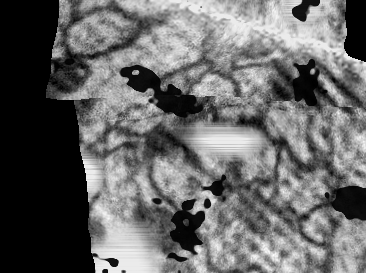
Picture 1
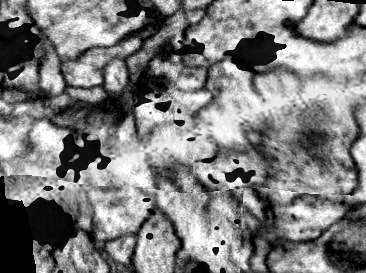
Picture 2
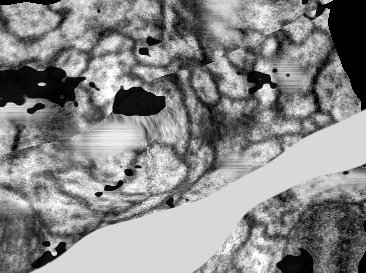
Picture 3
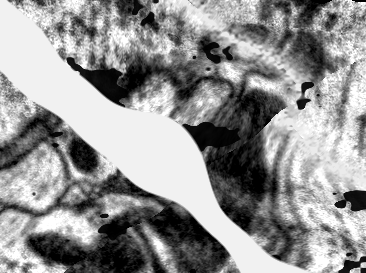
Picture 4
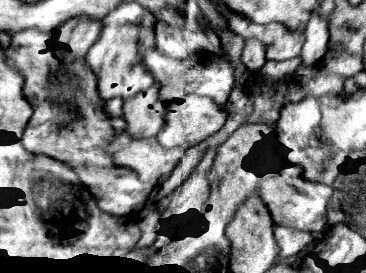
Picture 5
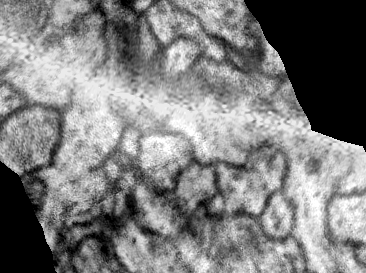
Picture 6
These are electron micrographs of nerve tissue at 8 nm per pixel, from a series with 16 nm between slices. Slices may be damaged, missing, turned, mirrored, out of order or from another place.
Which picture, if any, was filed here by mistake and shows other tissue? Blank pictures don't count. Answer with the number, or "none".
4

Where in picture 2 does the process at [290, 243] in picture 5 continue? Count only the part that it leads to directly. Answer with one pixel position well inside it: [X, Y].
[121, 251]

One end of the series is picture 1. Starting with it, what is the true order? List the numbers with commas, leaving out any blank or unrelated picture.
1, 6, 2, 5, 3

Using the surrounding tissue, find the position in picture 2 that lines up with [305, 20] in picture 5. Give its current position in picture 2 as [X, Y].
[61, 54]

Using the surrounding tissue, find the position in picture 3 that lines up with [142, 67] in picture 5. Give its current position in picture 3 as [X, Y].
[129, 76]

